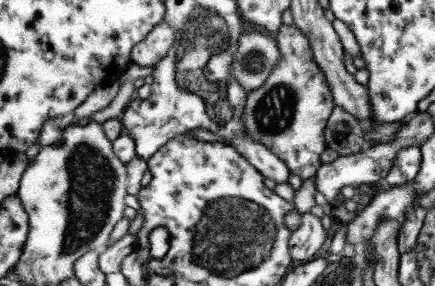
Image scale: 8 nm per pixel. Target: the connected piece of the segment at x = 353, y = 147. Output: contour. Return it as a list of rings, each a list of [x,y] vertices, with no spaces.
[[[335,106],[326,122],[326,148],[330,148],[339,156],[348,156],[361,151],[363,131],[357,118],[344,112],[341,106]]]

